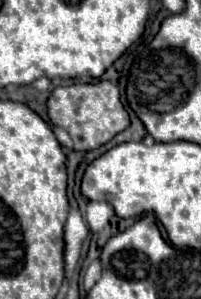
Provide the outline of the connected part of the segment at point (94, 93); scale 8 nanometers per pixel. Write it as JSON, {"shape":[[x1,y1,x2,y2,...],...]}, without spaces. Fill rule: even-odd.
{"shape":[[108,80,56,88,48,98,48,114,56,126,70,134,74,150,98,148,130,126,130,114,120,100,120,88]]}

